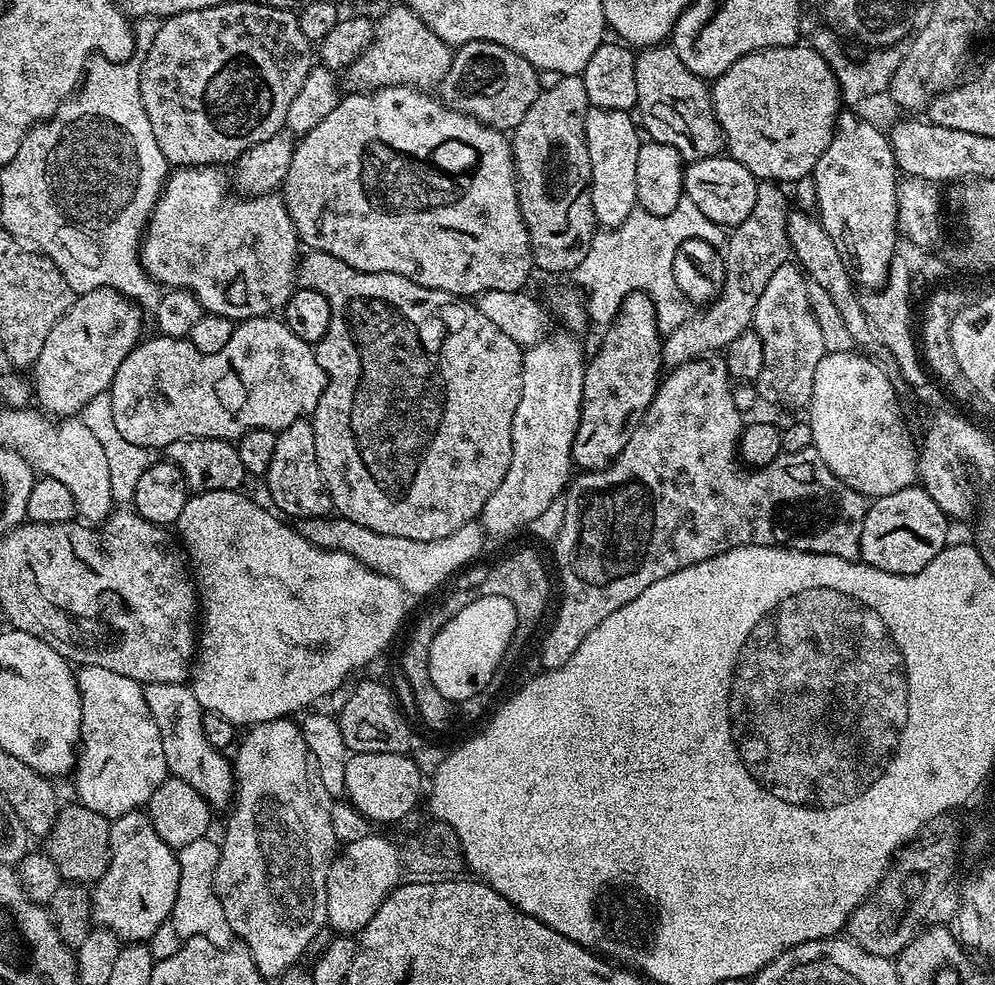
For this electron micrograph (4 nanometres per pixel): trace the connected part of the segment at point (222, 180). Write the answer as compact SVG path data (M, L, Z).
M209 166L176 168L169 175L140 241L140 265L145 276L157 285L192 292L205 313L233 322L270 316L283 309L298 287L296 270L302 255L300 235L286 210L283 195L241 198L230 191L230 176L224 172L227 171L223 167Z

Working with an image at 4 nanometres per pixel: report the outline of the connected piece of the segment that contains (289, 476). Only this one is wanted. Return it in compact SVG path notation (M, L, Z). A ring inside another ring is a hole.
M301 418L294 421L290 427L283 429L277 435L274 458L270 460L266 473L267 480L268 492L285 517L328 516L333 511L332 499L328 493L328 487L324 485L322 470L318 466L314 430L307 419Z

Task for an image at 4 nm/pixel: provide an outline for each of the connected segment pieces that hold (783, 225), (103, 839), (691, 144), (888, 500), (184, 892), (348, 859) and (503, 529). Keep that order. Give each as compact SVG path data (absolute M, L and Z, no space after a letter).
M776 182L757 183L754 210L750 210L746 222L727 233L728 245L722 248L722 290L716 299L701 311L704 312L701 316L689 315L682 322L682 326L678 326L678 330L663 337L665 369L671 370L699 357L719 353L727 349L728 344L738 338L738 334L751 329L754 310L758 306L758 298L762 298L762 290L766 290L774 270L778 270L778 266L787 264L790 260L787 238L790 200L787 195L784 197L780 188L783 187Z
M72 802L69 808L61 807L56 816L52 831L46 837L46 854L58 866L60 879L73 884L95 885L106 874L110 862L110 820L84 807L79 802Z
M671 46L643 49L636 57L636 81L638 120L653 141L674 147L684 162L719 156L725 151L724 131L712 109L709 85L690 71Z
M922 486L875 497L869 503L868 513L862 522L860 560L890 574L914 574L925 568L949 543L948 524L949 517Z
M203 836L198 842L189 842L178 850L180 858L180 873L178 874L178 898L174 898L170 924L177 930L181 938L189 936L201 936L210 942L221 946L228 946L233 943L234 937L230 922L226 922L226 910L222 910L222 902L216 893L216 867L220 861L220 844L212 841L212 838Z
M360 836L352 840L348 845L339 849L338 855L330 866L330 874L326 874L326 910L328 911L327 927L337 928L335 931L340 934L359 934L378 914L378 906L398 886L402 872L402 852L395 848L384 836Z
M551 336L524 352L522 398L514 410L510 470L478 517L489 537L508 536L546 515L548 507L561 499L574 472L572 443L580 421L586 354L574 337Z

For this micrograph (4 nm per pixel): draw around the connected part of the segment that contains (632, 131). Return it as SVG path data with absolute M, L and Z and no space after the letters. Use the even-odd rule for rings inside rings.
M589 107L584 119L586 150L590 154L590 198L597 225L604 230L619 228L638 208L635 191L642 132L637 121L630 117L622 110Z

